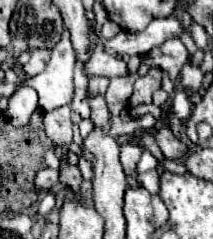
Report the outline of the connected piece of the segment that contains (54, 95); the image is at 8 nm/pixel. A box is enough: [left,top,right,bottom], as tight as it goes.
[25,31,75,111]

